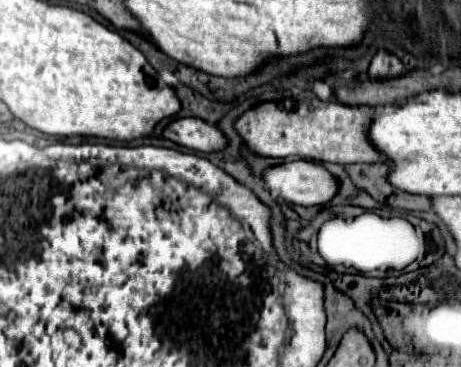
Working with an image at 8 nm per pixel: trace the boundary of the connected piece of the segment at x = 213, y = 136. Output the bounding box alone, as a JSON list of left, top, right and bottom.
[163,118,227,152]

